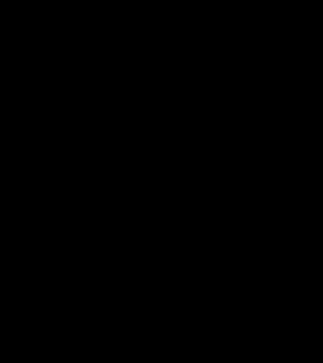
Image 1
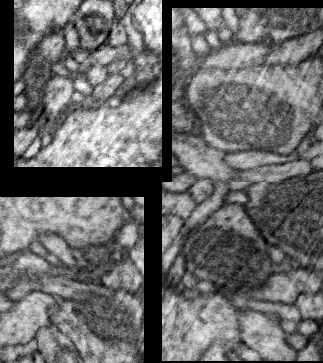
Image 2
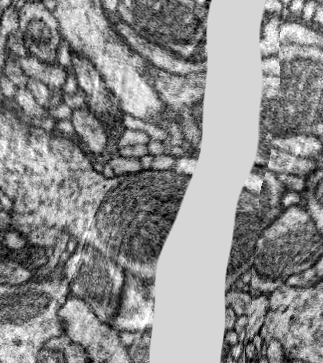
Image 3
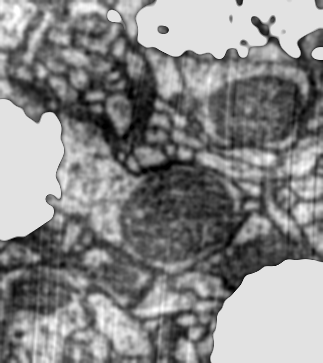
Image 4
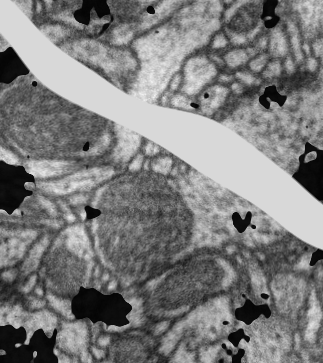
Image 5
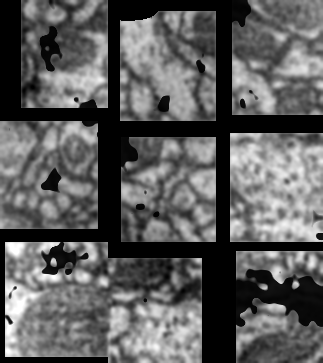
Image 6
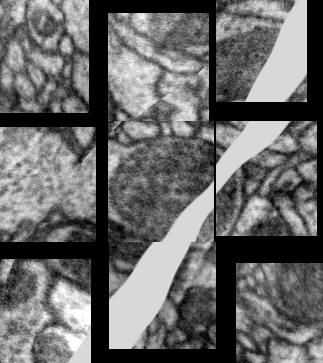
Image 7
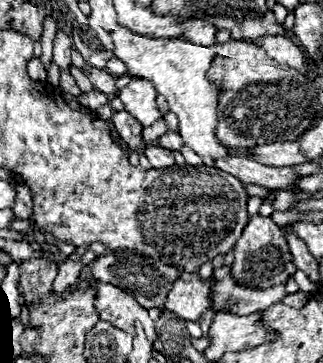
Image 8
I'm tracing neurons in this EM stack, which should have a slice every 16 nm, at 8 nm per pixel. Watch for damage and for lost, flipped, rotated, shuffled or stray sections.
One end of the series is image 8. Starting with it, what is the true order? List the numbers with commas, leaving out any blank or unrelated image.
8, 5, 7, 6, 3, 4, 2

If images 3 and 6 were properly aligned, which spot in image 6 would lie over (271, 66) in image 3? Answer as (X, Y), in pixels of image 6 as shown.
(271, 308)

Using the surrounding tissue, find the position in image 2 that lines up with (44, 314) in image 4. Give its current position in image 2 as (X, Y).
(102, 339)

